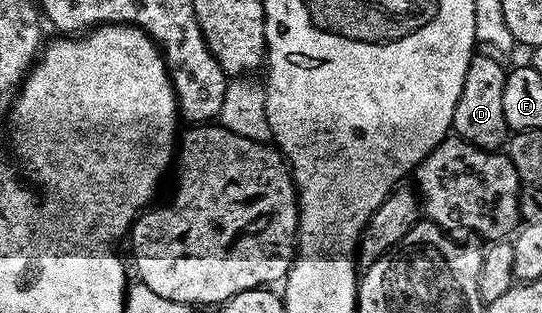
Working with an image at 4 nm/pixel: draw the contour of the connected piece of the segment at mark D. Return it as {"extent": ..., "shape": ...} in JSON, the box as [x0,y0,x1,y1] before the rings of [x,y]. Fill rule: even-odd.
{"extent":[452,54,512,152],"shape":[[[475,54],[468,62],[468,70],[464,74],[464,86],[460,90],[460,98],[456,102],[456,110],[452,114],[452,132],[459,140],[466,140],[472,146],[476,146],[485,152],[496,152],[507,147],[512,135],[508,122],[504,122],[504,82],[506,81],[507,69],[497,55],[481,56]]]}

